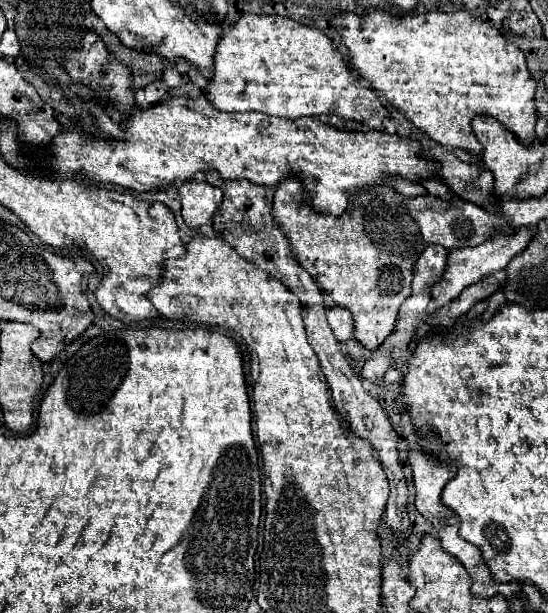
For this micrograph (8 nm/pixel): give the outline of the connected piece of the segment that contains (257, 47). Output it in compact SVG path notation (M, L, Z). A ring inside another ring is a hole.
M241 16L231 30L221 36L215 56L215 72L207 80L205 90L201 92L217 110L223 112L261 112L267 116L279 118L301 118L301 116L325 116L337 114L347 120L357 120L373 130L383 130L383 118L389 114L375 92L359 82L353 70L347 66L345 56L333 46L333 42L317 28L303 26L285 16Z

